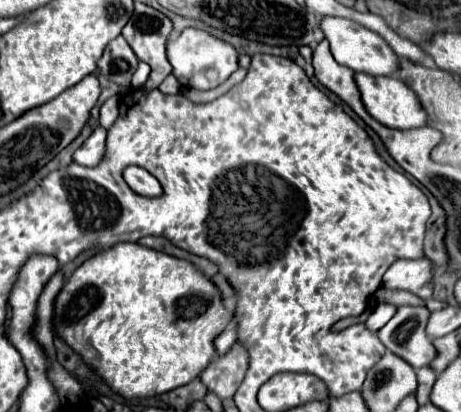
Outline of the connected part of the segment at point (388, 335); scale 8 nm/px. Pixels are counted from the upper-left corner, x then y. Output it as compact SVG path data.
M400 306L398 314L378 332L382 344L410 362L412 368L428 366L436 358L432 340L426 336L430 310L416 306Z

